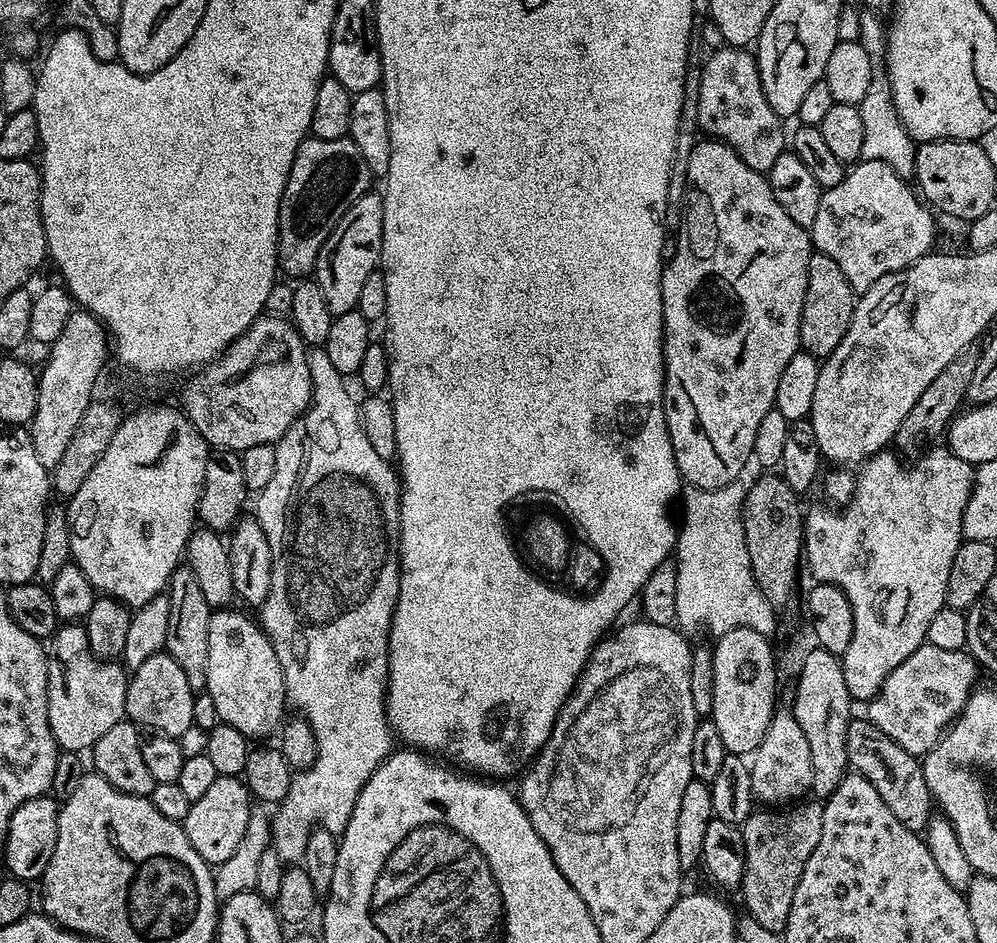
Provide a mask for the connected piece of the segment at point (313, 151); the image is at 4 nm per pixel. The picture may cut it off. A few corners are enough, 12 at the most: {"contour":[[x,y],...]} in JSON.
{"contour":[[306,138],[280,203],[276,259],[304,278],[373,187],[350,138]]}

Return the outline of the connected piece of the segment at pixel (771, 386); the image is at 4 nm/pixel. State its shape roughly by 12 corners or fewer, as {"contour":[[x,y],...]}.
{"contour":[[723,140],[662,274],[681,477],[741,479],[814,251]]}

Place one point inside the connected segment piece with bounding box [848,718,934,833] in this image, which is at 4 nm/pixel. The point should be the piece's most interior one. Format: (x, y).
(897, 775)

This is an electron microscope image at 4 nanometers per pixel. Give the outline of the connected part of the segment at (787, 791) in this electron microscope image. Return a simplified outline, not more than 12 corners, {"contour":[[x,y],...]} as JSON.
{"contour":[[779,707],[749,765],[753,799],[782,806],[812,789],[810,746]]}

